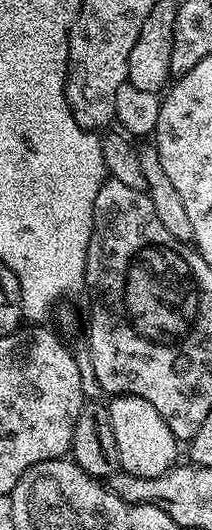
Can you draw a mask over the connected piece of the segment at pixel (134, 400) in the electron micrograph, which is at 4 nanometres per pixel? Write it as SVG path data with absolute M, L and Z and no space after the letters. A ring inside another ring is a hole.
M119 394L109 399L108 405L121 473L151 478L168 472L176 465L179 461L179 439L174 437L172 428L164 424L164 416L160 416L160 412L156 412L148 400L131 394Z

